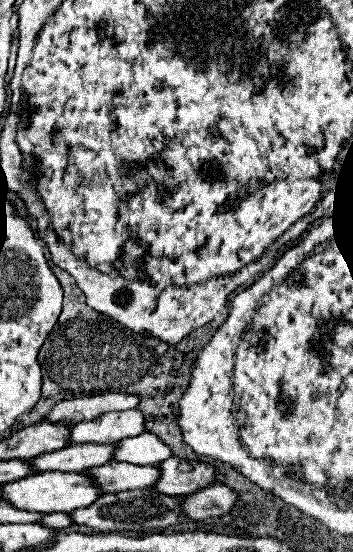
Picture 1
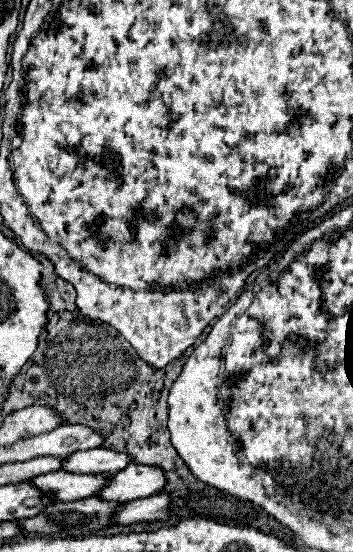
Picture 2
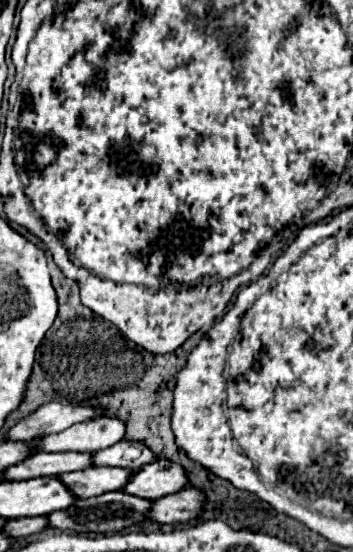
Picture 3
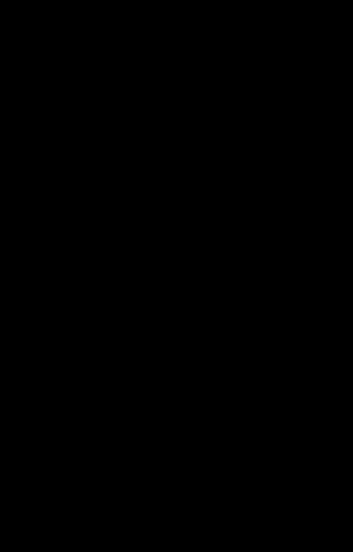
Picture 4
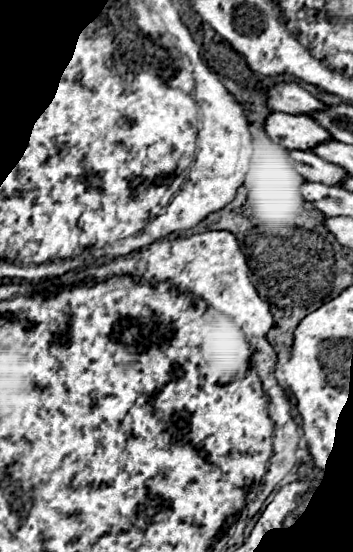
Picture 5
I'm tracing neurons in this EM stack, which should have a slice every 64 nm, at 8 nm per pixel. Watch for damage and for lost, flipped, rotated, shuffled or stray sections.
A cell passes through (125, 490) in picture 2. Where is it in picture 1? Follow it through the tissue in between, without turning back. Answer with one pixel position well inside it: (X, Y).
(180, 477)

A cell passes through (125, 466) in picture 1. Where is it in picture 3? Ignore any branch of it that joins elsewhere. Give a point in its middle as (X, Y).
(92, 481)

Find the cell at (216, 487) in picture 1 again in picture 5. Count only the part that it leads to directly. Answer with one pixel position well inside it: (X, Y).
(283, 96)

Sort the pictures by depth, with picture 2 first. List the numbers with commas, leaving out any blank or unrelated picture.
2, 5, 3, 1

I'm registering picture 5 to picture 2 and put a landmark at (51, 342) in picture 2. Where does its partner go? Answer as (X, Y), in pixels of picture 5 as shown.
(315, 298)

